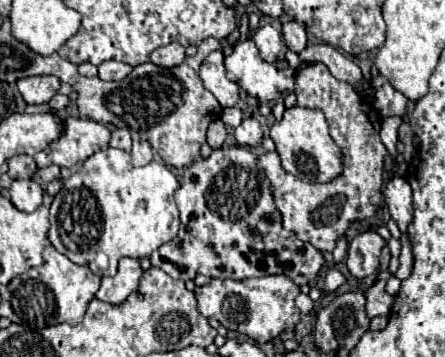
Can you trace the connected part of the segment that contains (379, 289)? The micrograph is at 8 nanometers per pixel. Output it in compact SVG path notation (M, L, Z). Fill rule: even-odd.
M384 247L382 255L380 255L380 269L378 269L378 277L376 281L364 291L366 295L366 313L368 317L378 317L378 315L388 315L392 309L392 301L394 297L386 293L386 281L392 277L392 273L388 271L388 261L390 261L390 251Z

